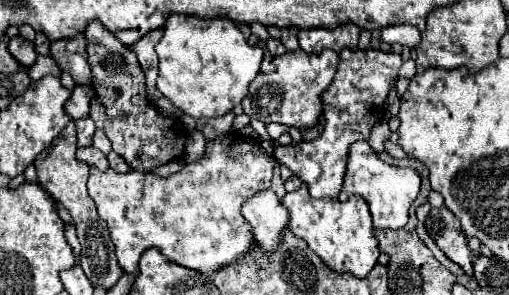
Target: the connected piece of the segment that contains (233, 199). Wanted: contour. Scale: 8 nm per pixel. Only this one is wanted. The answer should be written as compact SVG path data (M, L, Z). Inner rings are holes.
M230 132L228 136L218 136L216 140L206 144L206 154L202 160L184 166L180 172L162 178L152 172L114 172L90 168L88 178L88 192L90 198L96 202L98 216L106 220L112 242L116 246L116 258L124 272L136 274L138 272L138 258L146 248L156 246L168 260L198 270L206 276L214 276L218 270L230 266L240 256L248 254L252 250L252 234L248 228L248 222L242 216L242 204L256 196L262 190L268 190L272 186L272 174L274 174L274 158L266 154L266 150L256 142L244 142L236 132Z

